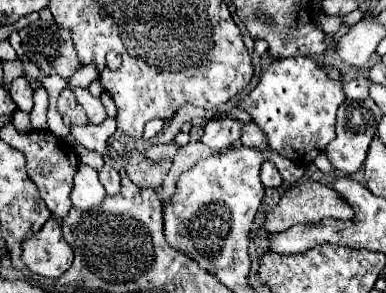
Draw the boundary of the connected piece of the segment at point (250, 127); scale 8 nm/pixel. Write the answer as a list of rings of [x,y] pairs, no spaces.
[[[244,123],[244,131],[242,131],[240,141],[242,141],[242,145],[258,147],[258,145],[262,145],[266,141],[266,135],[254,123]]]

